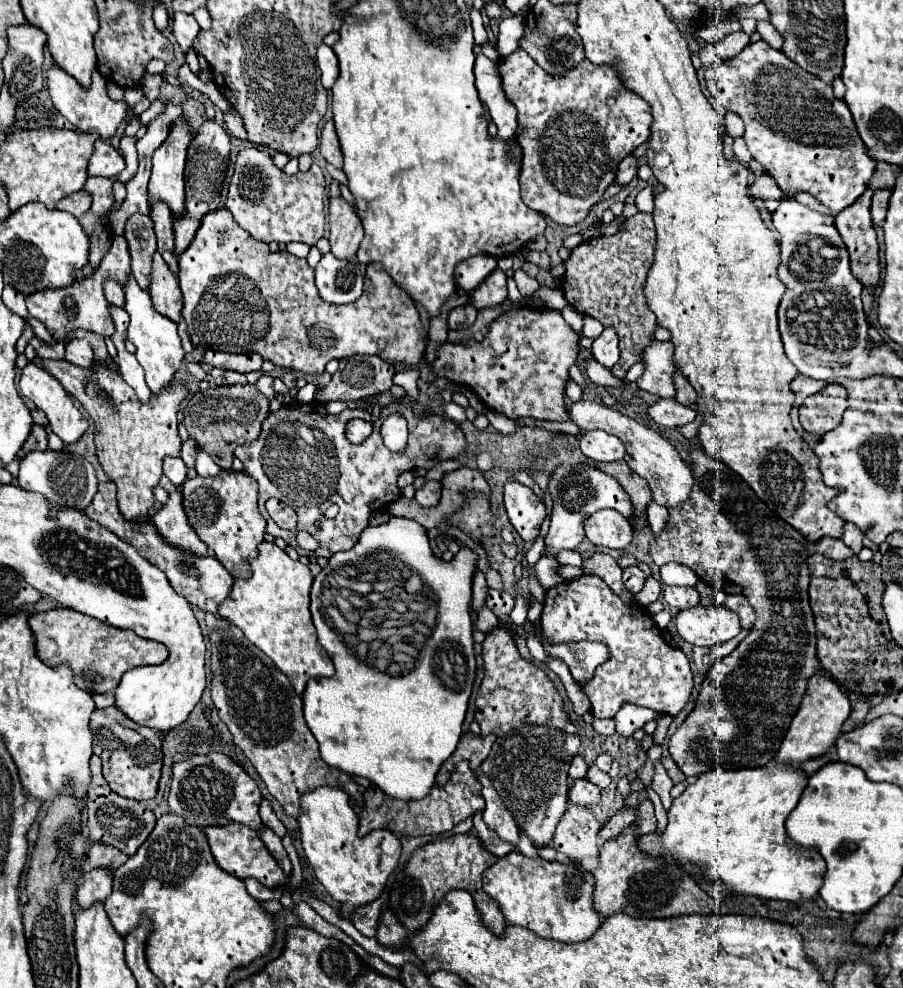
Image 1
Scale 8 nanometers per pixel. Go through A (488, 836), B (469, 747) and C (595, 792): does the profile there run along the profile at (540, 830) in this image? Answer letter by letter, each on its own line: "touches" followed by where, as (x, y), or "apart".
A: apart
B: touches (491, 747)
C: touches (567, 792)

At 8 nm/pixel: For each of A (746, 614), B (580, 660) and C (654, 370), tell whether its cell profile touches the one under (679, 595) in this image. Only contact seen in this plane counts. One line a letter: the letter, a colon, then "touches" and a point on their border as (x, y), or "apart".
A: apart
B: apart
C: apart

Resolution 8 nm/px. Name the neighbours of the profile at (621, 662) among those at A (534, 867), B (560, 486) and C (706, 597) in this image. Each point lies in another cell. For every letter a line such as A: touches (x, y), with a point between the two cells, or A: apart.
A: apart
B: touches (554, 586)
C: apart

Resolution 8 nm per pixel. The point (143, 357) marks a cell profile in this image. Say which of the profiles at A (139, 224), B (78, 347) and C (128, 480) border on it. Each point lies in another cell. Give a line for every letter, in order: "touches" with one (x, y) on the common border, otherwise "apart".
A: touches (139, 284)
B: apart
C: touches (163, 389)

